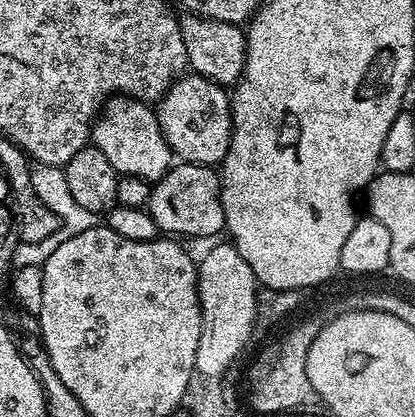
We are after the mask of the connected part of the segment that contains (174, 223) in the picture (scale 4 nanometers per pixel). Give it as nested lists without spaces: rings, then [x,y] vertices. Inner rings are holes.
[[[178,162],[163,178],[152,184],[147,210],[158,228],[173,237],[190,235],[193,239],[205,239],[208,235],[222,234],[225,231],[225,214],[220,174],[213,167]]]

